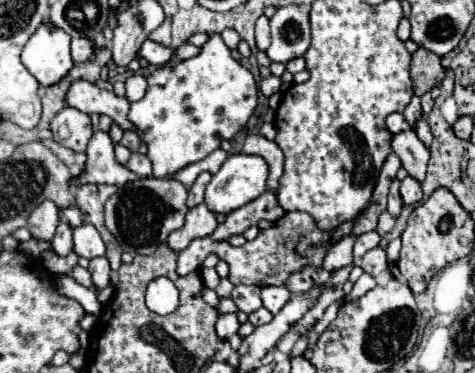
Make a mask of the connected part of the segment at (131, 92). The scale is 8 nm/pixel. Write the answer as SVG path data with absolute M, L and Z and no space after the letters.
M135 73L131 77L127 77L125 81L125 89L127 89L127 99L129 101L139 101L143 95L145 95L145 89L147 89L147 81L141 73Z

